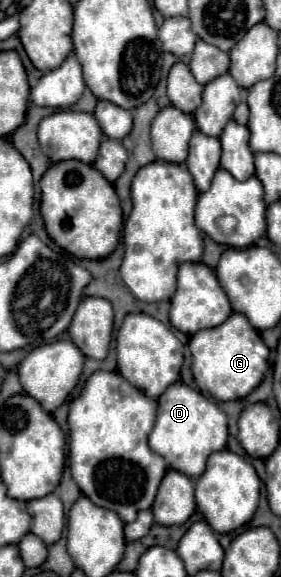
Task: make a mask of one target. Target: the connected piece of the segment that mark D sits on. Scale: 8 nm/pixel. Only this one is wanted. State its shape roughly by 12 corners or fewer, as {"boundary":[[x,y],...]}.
{"boundary":[[177,381],[157,399],[149,445],[203,473],[227,445],[227,415]]}

